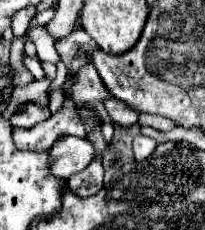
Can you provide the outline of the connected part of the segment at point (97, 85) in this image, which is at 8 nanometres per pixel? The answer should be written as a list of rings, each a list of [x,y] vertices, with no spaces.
[[[84,65],[80,69],[80,83],[76,83],[76,103],[98,103],[104,99],[110,99],[112,95],[108,93],[104,81],[100,79],[98,71],[94,65]]]

